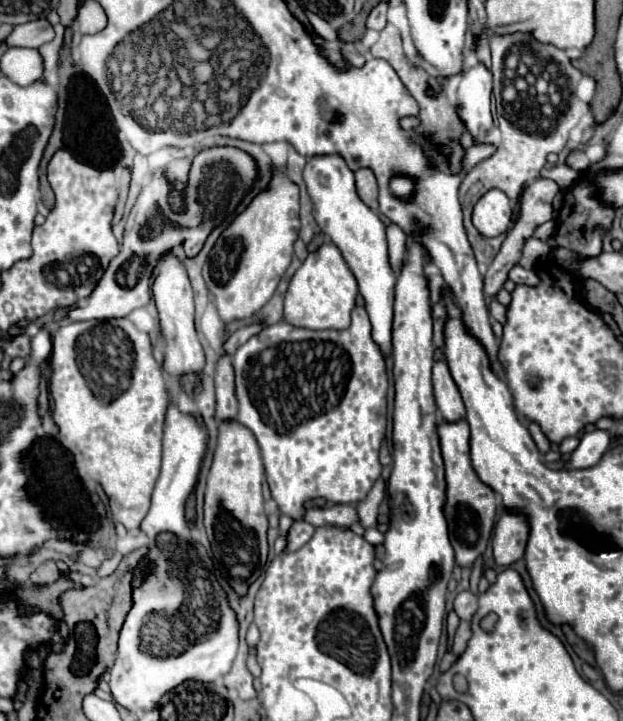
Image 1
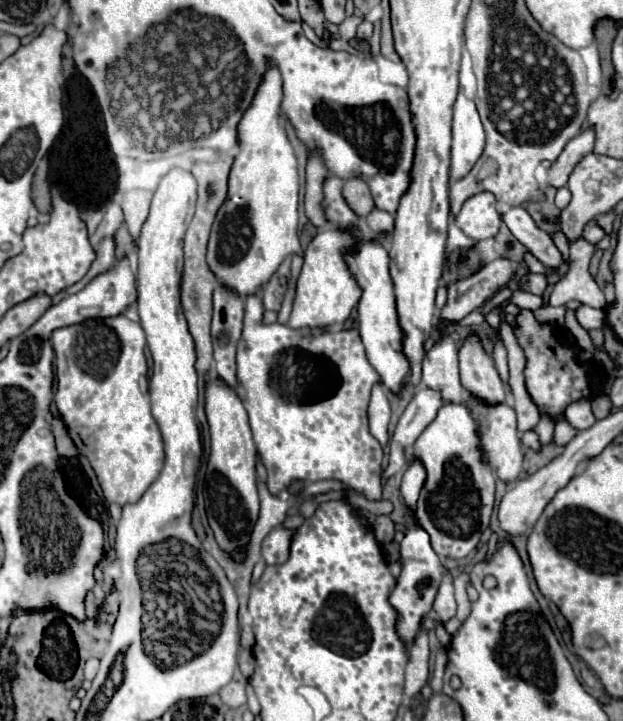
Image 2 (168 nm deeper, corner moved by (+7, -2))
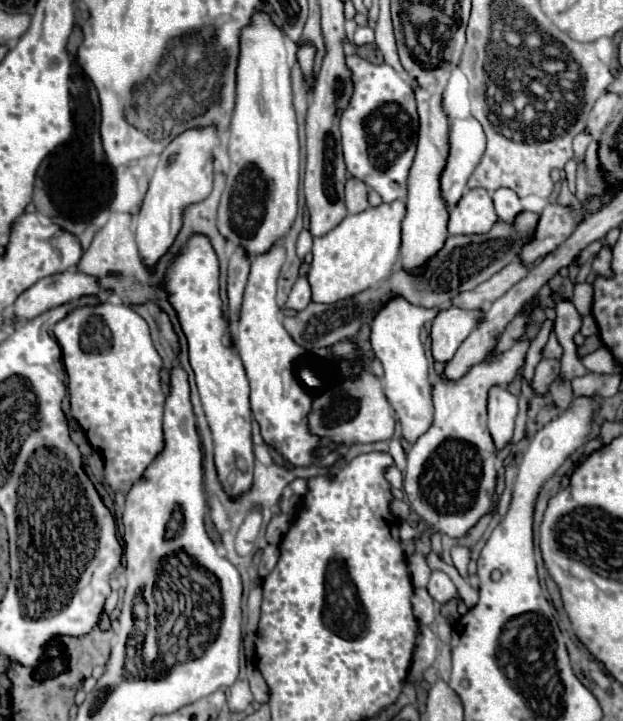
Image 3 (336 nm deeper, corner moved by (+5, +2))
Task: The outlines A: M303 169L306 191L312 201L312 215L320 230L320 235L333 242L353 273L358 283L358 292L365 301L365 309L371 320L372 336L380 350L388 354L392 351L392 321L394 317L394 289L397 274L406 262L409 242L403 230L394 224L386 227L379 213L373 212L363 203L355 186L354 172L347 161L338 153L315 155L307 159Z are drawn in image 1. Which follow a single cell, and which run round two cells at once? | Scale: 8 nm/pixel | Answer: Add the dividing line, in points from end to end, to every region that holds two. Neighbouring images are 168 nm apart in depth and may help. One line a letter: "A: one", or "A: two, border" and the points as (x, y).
A: two, border (386, 227), (385, 237), (388, 264), (396, 275)

